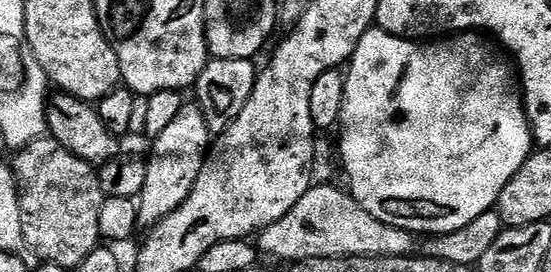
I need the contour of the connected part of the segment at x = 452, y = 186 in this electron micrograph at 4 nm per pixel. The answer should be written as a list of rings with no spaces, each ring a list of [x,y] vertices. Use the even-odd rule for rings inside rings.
[[[379,29],[366,32],[362,41],[358,41],[358,49],[352,54],[346,67],[344,108],[338,127],[339,131],[341,130],[340,155],[344,158],[344,171],[348,174],[349,185],[347,186],[352,196],[362,205],[362,209],[370,213],[370,217],[378,217],[378,221],[386,225],[394,225],[398,229],[406,229],[424,237],[454,233],[470,225],[474,217],[482,217],[482,213],[495,208],[502,189],[506,189],[506,181],[510,181],[510,177],[514,177],[514,173],[522,169],[522,165],[532,154],[534,140],[524,112],[524,96],[518,86],[517,72],[513,64],[491,42],[488,44],[487,41],[489,42],[480,33],[456,33],[451,37],[441,38],[431,45],[425,45],[420,41],[400,39]]]

